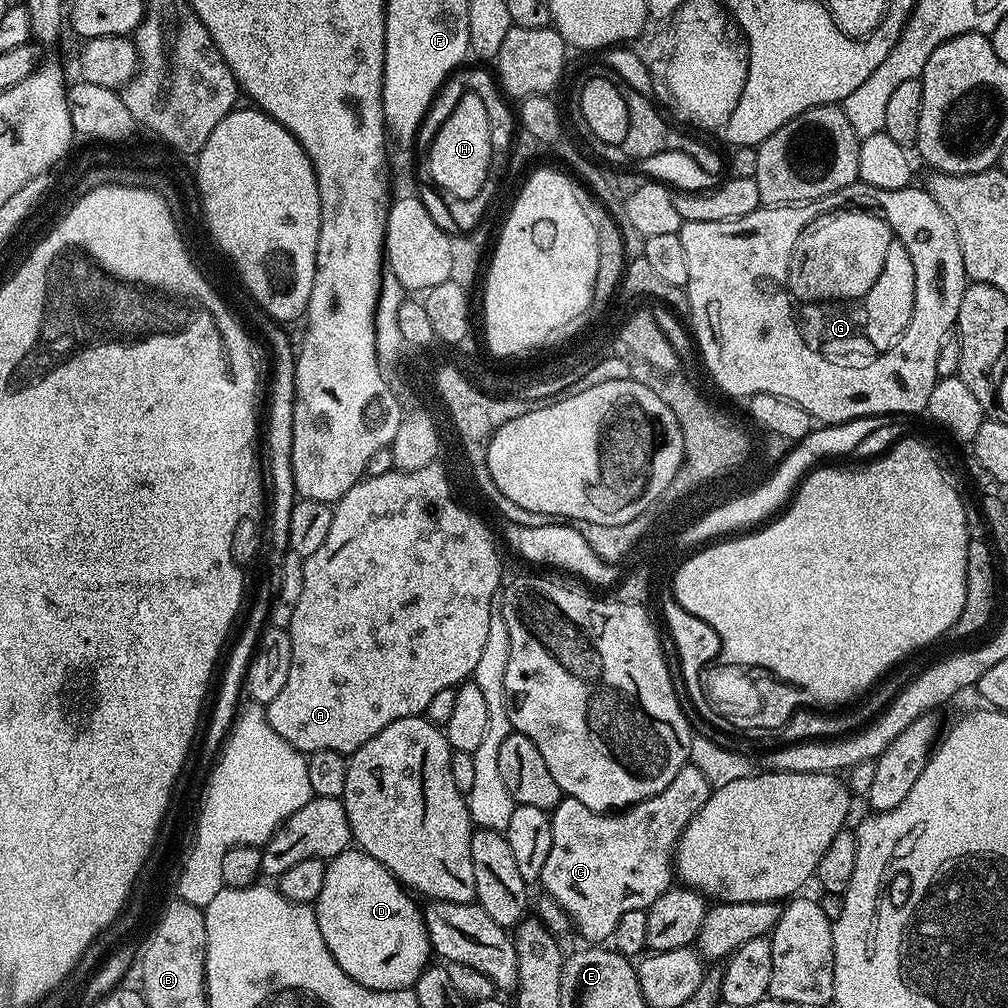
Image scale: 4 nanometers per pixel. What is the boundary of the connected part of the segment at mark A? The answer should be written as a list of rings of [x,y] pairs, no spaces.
[[[435,462],[421,469],[416,469],[413,472],[393,470],[386,474],[378,474],[377,476],[365,475],[354,486],[350,486],[350,490],[346,490],[346,494],[342,494],[342,498],[336,501],[332,508],[332,517],[336,519],[336,524],[330,522],[330,530],[322,542],[324,548],[318,546],[318,550],[314,550],[314,554],[310,554],[305,559],[304,577],[302,578],[302,598],[298,598],[298,606],[294,606],[294,618],[287,629],[290,634],[290,650],[292,651],[290,675],[286,678],[286,686],[282,686],[282,691],[276,695],[274,702],[266,705],[268,721],[274,730],[274,734],[278,734],[287,744],[296,748],[299,752],[305,754],[317,752],[318,750],[334,750],[335,752],[345,754],[357,752],[359,748],[366,746],[366,742],[370,742],[370,738],[374,738],[374,734],[378,734],[378,730],[386,730],[386,726],[390,726],[390,722],[398,722],[398,718],[424,714],[436,694],[441,693],[442,690],[446,690],[447,688],[455,689],[457,686],[465,683],[471,677],[472,671],[478,666],[478,657],[481,656],[482,649],[486,647],[486,637],[490,631],[490,606],[497,599],[498,593],[502,588],[502,579],[500,580],[500,556],[496,553],[496,544],[492,541],[492,536],[488,533],[487,526],[478,517],[471,516],[452,497],[452,488],[448,485],[448,476],[439,466],[440,464]]]

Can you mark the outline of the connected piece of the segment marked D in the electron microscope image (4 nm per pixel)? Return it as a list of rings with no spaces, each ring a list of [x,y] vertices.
[[[355,846],[333,856],[327,865],[322,894],[318,894],[314,907],[318,930],[322,930],[322,938],[338,966],[370,990],[412,988],[429,967],[428,956],[433,955],[421,905],[411,900],[404,885],[382,862]]]

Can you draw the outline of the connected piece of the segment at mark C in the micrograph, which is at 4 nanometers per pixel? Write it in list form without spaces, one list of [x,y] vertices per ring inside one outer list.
[[[687,763],[682,770],[678,770],[674,782],[670,782],[666,790],[615,814],[595,812],[569,796],[564,796],[551,809],[550,854],[546,858],[546,866],[542,866],[539,883],[544,884],[543,891],[568,915],[571,927],[577,928],[588,939],[585,941],[607,941],[614,926],[618,926],[618,918],[622,918],[626,910],[647,910],[660,895],[673,887],[674,857],[680,831],[704,805],[710,793],[712,788],[706,782],[702,770]]]

